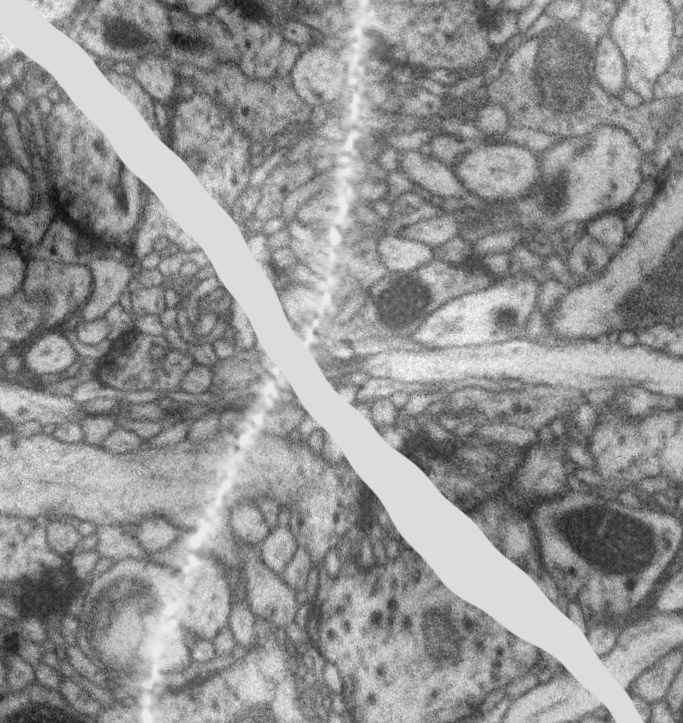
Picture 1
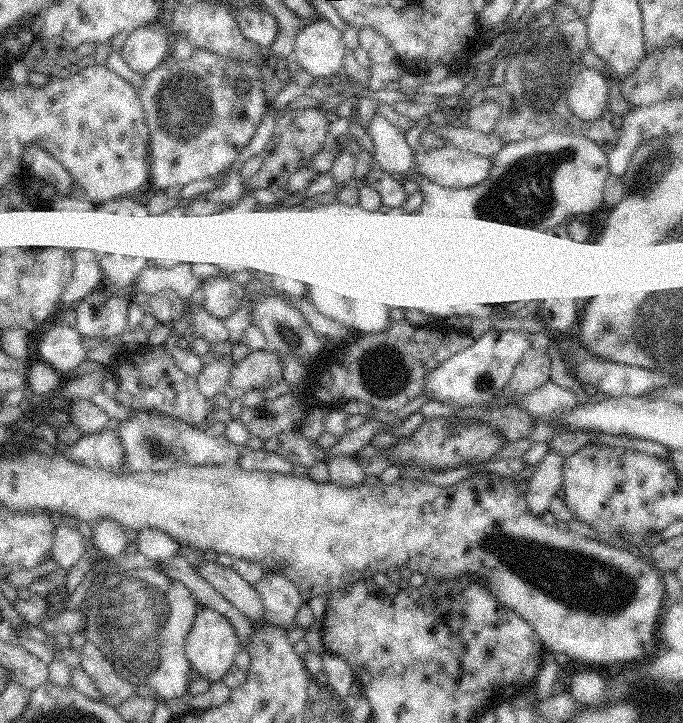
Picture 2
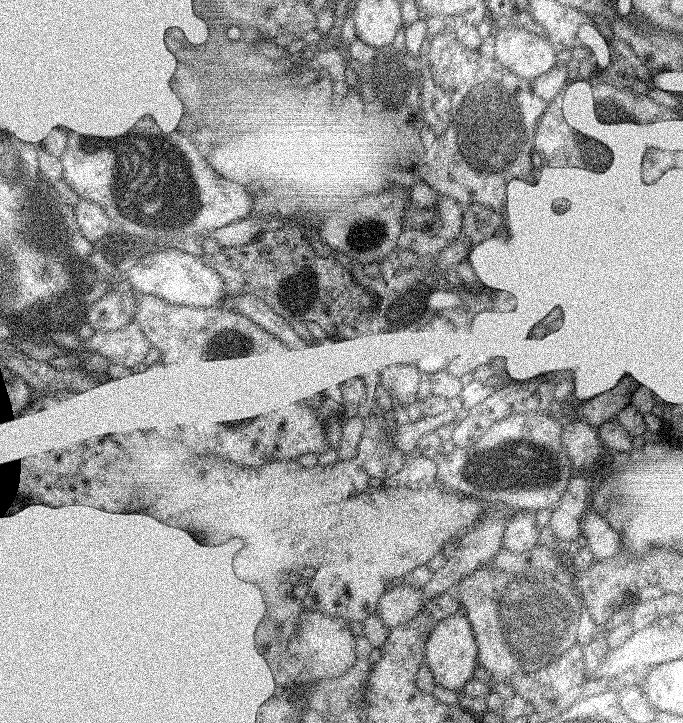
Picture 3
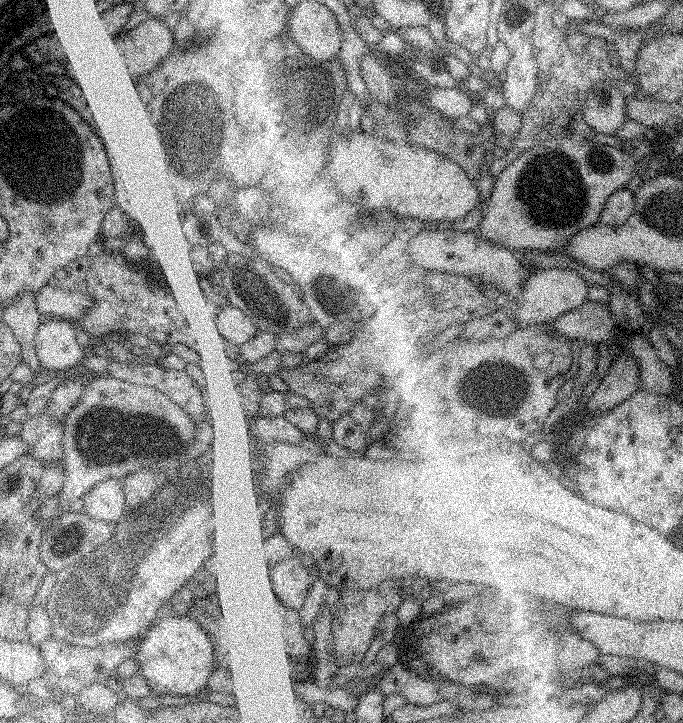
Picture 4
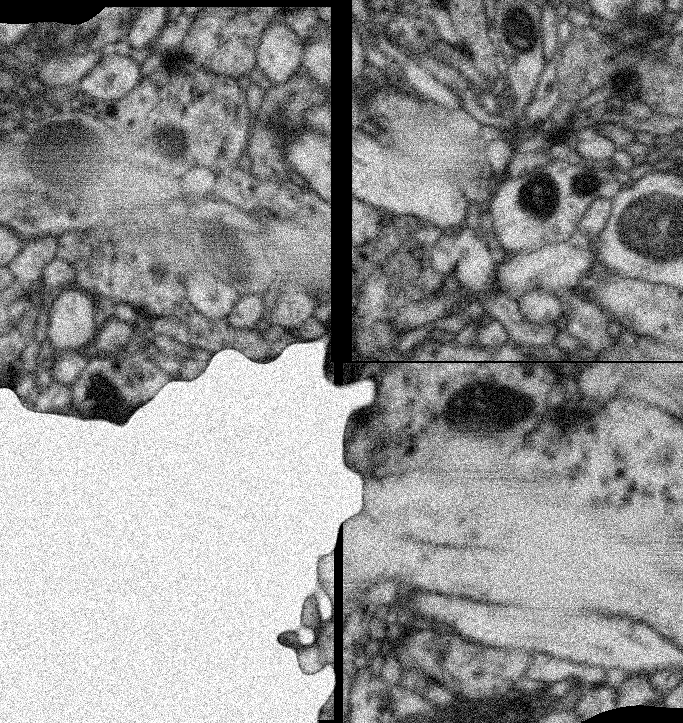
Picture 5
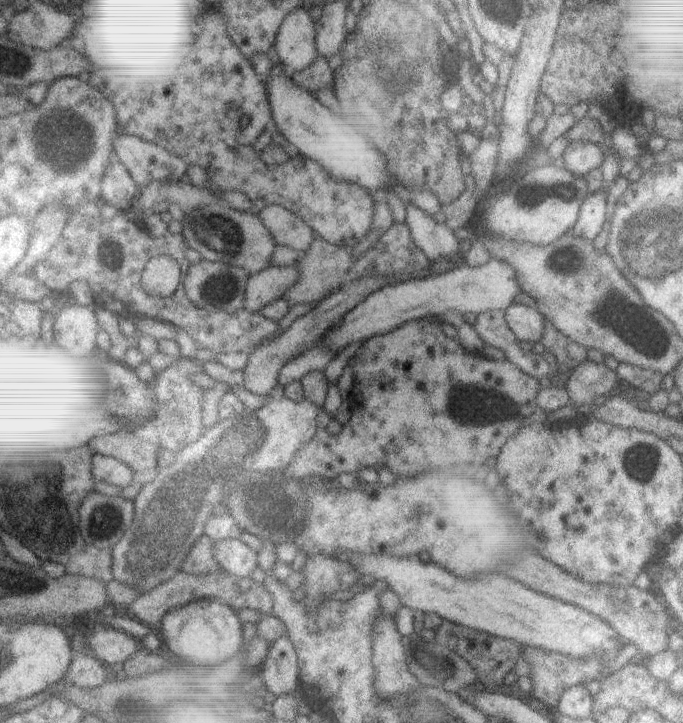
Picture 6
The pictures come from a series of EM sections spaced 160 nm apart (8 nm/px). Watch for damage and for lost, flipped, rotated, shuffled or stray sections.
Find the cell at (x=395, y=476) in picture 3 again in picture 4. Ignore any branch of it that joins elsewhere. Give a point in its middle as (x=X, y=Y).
(x=267, y=430)

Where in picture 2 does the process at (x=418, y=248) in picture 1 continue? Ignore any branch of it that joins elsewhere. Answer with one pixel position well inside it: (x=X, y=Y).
(x=336, y=299)

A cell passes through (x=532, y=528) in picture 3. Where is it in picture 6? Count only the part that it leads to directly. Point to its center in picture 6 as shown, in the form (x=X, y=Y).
(x=110, y=470)

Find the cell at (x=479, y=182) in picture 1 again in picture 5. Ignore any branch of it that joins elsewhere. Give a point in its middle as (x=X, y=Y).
(x=386, y=176)

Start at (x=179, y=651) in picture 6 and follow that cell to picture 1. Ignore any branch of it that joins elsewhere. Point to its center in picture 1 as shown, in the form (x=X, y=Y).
(x=206, y=603)

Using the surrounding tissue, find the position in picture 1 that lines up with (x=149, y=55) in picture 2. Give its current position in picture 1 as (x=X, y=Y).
(x=156, y=68)

